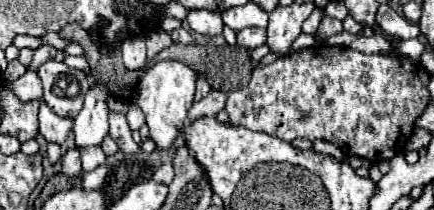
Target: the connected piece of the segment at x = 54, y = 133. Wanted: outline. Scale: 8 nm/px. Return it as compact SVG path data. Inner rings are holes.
M41 101L41 109L39 109L39 133L45 137L47 143L57 143L63 145L69 131L73 127L73 119L61 119L59 115L55 115L49 107L45 107L45 103Z

